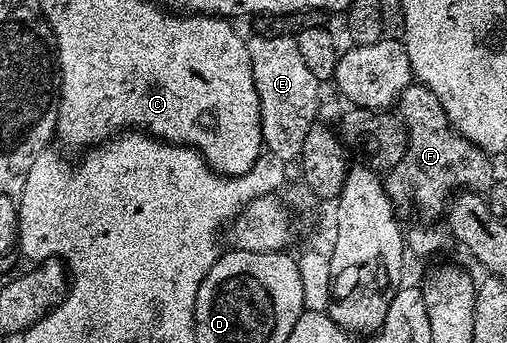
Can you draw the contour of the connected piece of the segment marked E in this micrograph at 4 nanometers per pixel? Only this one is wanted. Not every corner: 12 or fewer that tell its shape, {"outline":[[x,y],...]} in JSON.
{"outline":[[290,36],[246,38],[262,145],[297,159],[320,83]]}

